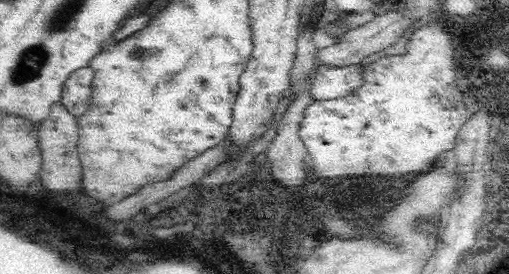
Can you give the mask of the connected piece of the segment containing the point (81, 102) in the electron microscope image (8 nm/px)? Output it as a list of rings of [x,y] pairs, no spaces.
[[[90,66],[75,72],[62,85],[59,105],[74,118],[80,118],[89,108],[93,92],[94,70]]]

